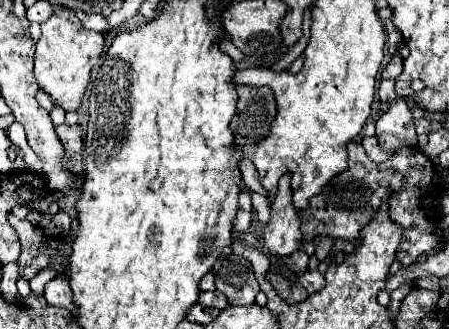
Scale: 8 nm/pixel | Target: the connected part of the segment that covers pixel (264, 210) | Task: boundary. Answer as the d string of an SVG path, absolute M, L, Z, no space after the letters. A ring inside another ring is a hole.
M241 180L240 182L240 187L251 194L253 208L255 209L257 219L260 222L260 224L262 226L268 225L271 217L271 206L268 200L263 196L259 195L258 193L252 191L250 188L248 188L243 182L243 180Z

